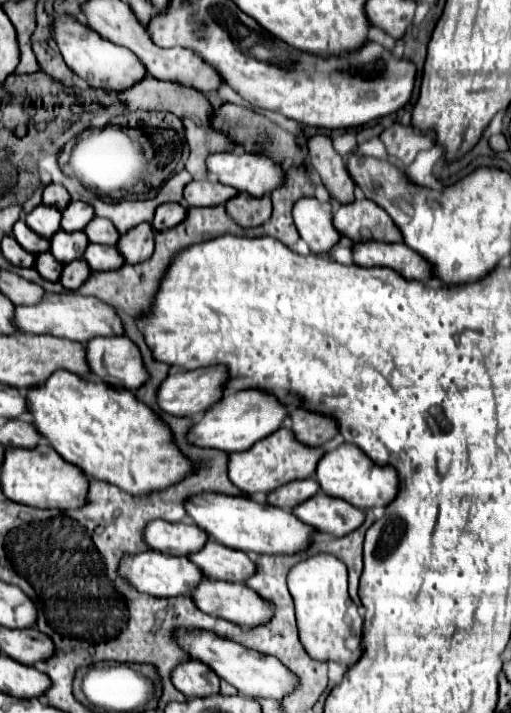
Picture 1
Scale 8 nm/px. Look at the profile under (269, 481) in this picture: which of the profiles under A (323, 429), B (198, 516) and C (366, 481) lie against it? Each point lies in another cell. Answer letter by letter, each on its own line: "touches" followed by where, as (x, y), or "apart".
A: touches (302, 442)
B: touches (248, 495)
C: touches (318, 463)

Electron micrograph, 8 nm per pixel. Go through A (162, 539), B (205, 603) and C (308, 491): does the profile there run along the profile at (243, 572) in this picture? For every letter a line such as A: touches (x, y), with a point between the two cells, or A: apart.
A: touches (200, 549)
B: touches (225, 581)
C: apart

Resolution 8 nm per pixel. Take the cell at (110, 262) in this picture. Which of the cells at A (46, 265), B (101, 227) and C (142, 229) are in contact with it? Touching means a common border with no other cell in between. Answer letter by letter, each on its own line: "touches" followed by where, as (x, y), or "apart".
A: apart
B: touches (103, 244)
C: touches (121, 254)

